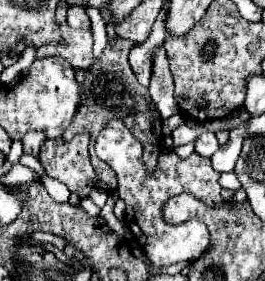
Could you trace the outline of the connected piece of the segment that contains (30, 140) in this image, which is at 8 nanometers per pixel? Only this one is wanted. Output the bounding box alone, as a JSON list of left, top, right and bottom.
[22,131,46,157]

